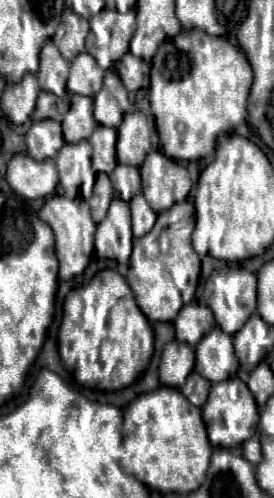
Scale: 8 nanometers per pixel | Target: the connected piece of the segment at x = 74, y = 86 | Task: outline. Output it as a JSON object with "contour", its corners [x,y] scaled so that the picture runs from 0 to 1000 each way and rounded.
{"contour":[[[296,106],[259,122],[259,151],[245,159],[245,183],[281,191],[347,195],[376,171],[383,143],[325,106]]]}

